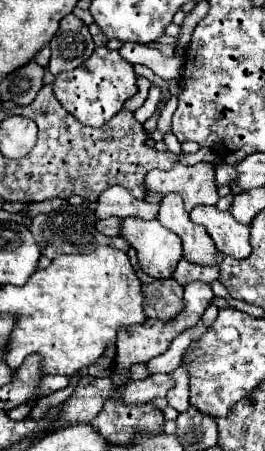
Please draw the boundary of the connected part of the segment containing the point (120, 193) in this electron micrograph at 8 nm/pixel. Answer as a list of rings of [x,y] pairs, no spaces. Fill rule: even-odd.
[[[112,186],[112,188],[104,190],[104,194],[100,196],[98,206],[96,206],[96,216],[98,218],[136,216],[136,218],[152,220],[152,218],[158,216],[158,210],[160,210],[160,204],[150,204],[146,200],[136,200],[132,194],[128,194],[126,188]]]

